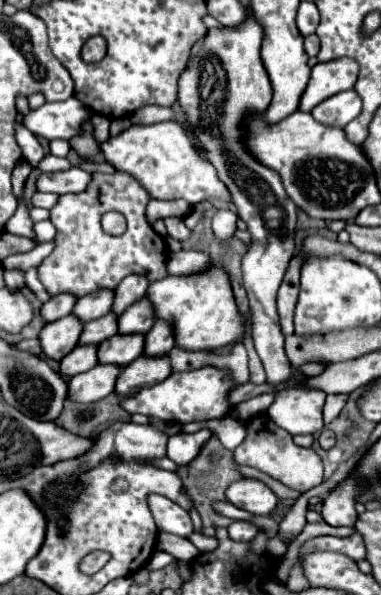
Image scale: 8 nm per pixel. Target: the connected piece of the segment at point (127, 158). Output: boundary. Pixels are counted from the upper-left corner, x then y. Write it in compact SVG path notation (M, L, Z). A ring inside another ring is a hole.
M178 122L132 124L118 136L110 136L106 142L102 142L102 152L106 162L110 162L116 170L130 172L136 180L140 180L152 198L184 198L190 204L202 200L222 200L232 204L232 196L224 182L218 178L216 168L196 154L192 140Z

